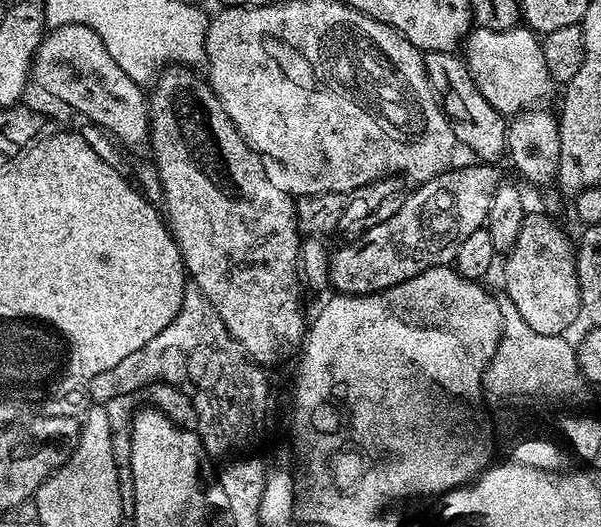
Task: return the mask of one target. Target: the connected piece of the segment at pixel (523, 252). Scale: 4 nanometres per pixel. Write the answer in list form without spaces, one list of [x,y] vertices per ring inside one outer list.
[[[526,214],[523,229],[519,229],[519,237],[504,259],[503,293],[535,333],[565,335],[568,327],[582,318],[575,243],[551,216]]]

